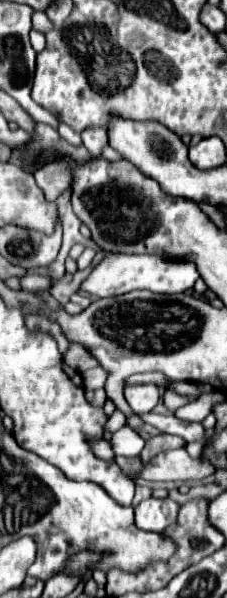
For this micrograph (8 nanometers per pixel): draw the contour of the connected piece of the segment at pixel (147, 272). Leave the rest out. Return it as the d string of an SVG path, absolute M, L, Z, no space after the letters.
M111 253L99 267L95 267L89 277L81 283L79 291L93 297L117 297L135 289L147 289L153 293L181 293L193 289L199 273L191 261L167 259L161 255L123 255Z

